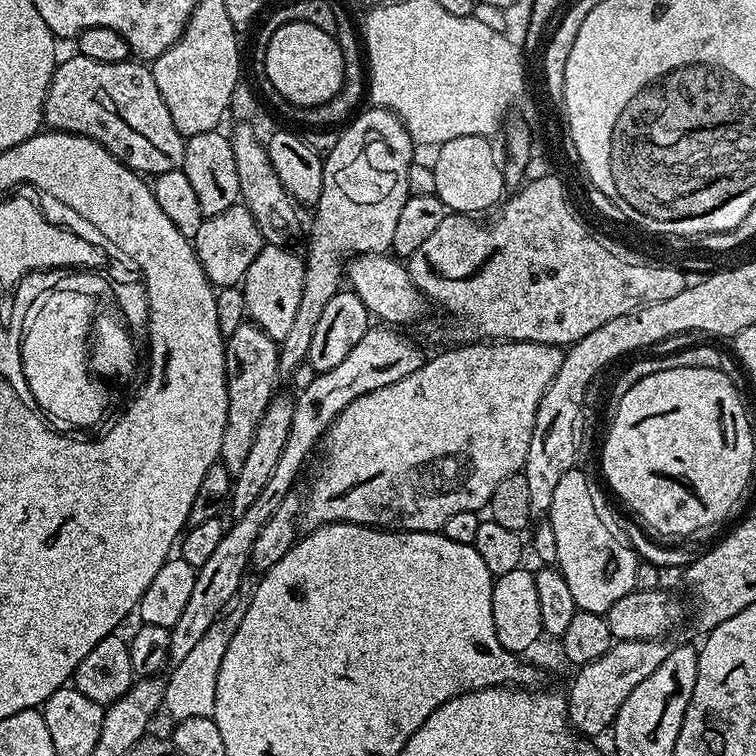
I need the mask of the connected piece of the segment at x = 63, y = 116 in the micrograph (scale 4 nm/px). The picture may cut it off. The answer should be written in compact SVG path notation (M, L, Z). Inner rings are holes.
M73 54L69 60L61 59L56 65L56 72L52 75L44 99L44 124L58 132L73 132L97 140L127 168L155 178L163 172L169 172L183 165L186 138L174 126L174 118L170 118L170 110L166 110L166 102L162 102L162 94L158 94L158 85L154 83L151 67L144 62L132 63L131 59L117 64L94 62L94 58L86 58L79 54Z

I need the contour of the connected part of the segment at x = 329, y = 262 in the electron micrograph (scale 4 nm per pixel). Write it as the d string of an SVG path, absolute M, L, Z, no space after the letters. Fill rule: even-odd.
M368 106L345 128L348 129L337 135L334 150L330 150L323 157L322 194L314 205L316 217L312 220L312 233L308 236L308 256L306 255L302 302L298 302L298 314L294 314L294 322L290 325L290 331L286 333L286 338L279 341L278 344L280 374L284 378L291 377L292 371L299 364L307 361L310 342L314 338L314 329L317 328L318 321L326 311L326 302L330 302L330 298L334 298L334 294L341 291L342 281L346 276L346 261L362 254L384 254L391 249L394 242L394 229L398 226L402 206L409 197L406 174L408 167L414 162L414 156L412 156L414 142L405 130L403 122L386 108Z

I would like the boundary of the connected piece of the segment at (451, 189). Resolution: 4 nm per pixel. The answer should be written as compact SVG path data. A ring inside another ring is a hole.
M486 136L450 138L450 142L435 149L436 161L430 167L434 174L436 195L452 214L480 214L487 208L495 209L505 199L506 187L503 180L501 161L496 160L492 149L493 141Z

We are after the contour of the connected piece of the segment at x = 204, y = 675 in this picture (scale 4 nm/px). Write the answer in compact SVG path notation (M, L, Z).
M255 570L244 572L239 580L238 590L222 606L218 619L210 624L210 629L206 630L201 641L186 654L185 658L182 658L182 662L173 665L170 676L165 679L163 707L166 712L168 710L175 721L179 722L192 717L212 716L214 702L217 701L218 669L222 664L222 657L226 654L230 638L238 630L242 624L242 619L245 618L246 612L250 608L250 602L253 601L260 578L261 573Z

